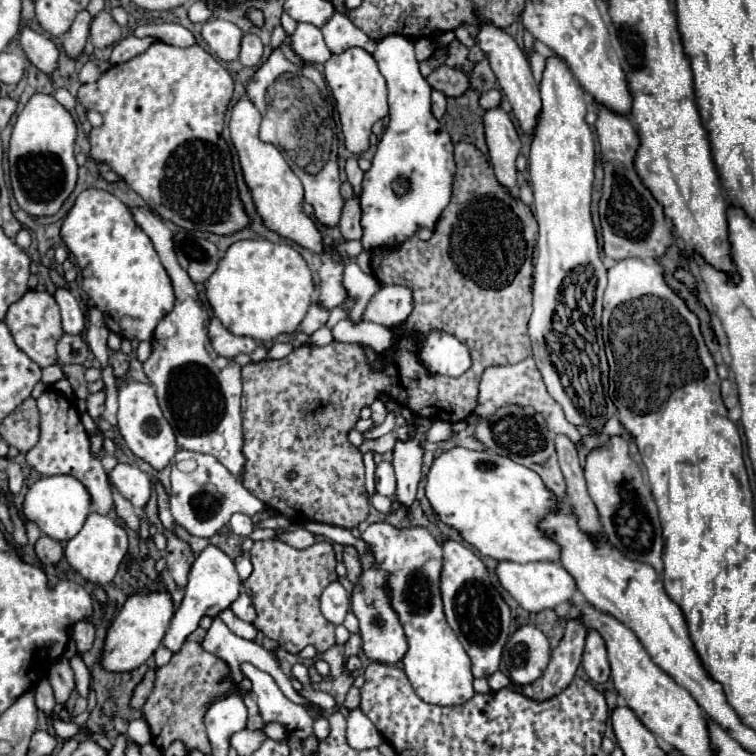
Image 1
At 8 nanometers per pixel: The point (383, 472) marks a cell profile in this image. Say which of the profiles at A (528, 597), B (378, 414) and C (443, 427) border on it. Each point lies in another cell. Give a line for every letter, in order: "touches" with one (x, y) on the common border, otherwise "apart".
A: apart
B: apart
C: apart

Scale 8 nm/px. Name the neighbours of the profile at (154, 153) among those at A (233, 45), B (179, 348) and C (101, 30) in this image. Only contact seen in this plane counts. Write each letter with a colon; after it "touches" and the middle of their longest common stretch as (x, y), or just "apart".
A: touches (213, 54)
B: touches (159, 215)
C: touches (119, 40)

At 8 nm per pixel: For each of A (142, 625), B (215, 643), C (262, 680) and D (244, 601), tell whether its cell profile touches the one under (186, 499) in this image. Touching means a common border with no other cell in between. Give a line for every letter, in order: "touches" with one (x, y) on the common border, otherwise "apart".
A: apart
B: apart
C: apart
D: apart

